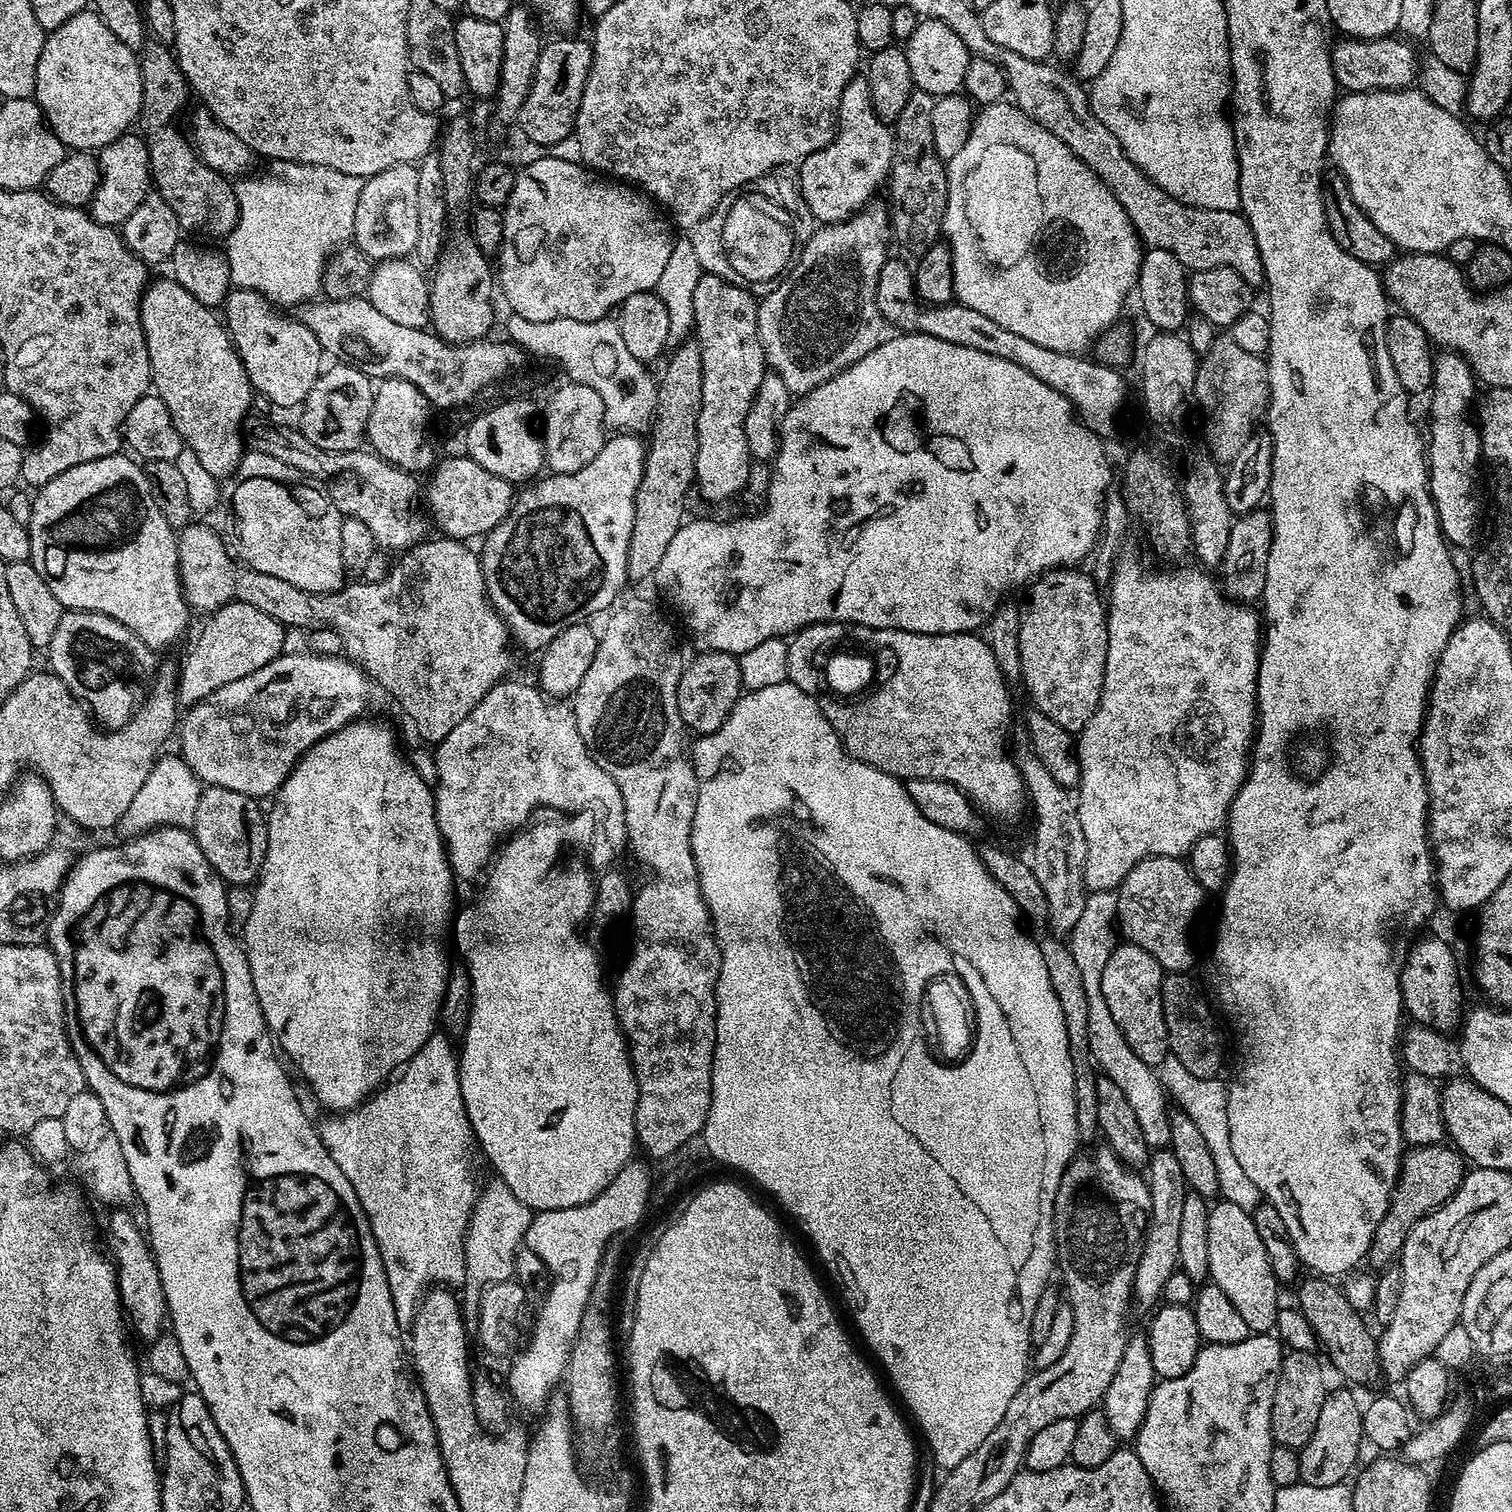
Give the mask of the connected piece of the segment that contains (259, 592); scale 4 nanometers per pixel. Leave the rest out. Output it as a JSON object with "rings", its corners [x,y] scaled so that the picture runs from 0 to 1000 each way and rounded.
{"rings":[[[130,346],[118,350],[116,358],[119,387],[122,389],[122,396],[129,404],[130,402],[134,406],[140,406],[147,399],[159,397],[161,399],[168,401],[168,403],[173,403],[173,406],[179,406],[179,409],[191,416],[218,415],[222,417],[226,423],[227,433],[235,437],[244,448],[251,454],[252,452],[262,462],[263,467],[272,476],[276,485],[278,487],[278,489],[284,493],[288,493],[294,489],[295,485],[298,485],[298,483],[300,483],[300,480],[303,480],[303,478],[306,478],[306,475],[308,475],[311,470],[313,470],[313,467],[321,462],[323,457],[338,445],[336,444],[339,442],[336,415],[323,397],[317,367],[312,365],[308,358],[281,356],[278,360],[269,363],[263,370],[265,370],[257,375],[257,380],[251,384],[238,386],[230,385],[223,392],[204,393],[197,390],[197,388],[192,388],[192,385],[187,382],[181,382],[181,380],[173,380],[167,376],[159,374],[142,350]]]}

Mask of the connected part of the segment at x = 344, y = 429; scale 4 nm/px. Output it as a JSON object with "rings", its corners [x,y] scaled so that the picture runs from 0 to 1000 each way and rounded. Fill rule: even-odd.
{"rings":[[[227,239],[220,240],[220,243],[215,243],[211,250],[208,253],[208,258],[202,261],[201,267],[198,271],[197,282],[208,295],[213,295],[213,298],[224,298],[224,299],[235,299],[241,293],[243,285],[243,277],[247,266],[247,252],[234,241]]]}

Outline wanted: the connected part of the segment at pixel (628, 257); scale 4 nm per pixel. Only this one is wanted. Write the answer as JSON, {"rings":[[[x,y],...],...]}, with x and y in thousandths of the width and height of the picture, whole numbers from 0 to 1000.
{"rings":[[[360,103],[358,106],[351,106],[347,112],[345,110],[341,114],[340,126],[337,126],[337,131],[332,138],[333,146],[332,147],[332,160],[329,167],[329,173],[331,172],[329,190],[330,192],[331,190],[333,192],[337,204],[346,210],[349,210],[351,213],[363,213],[366,210],[380,210],[383,213],[393,213],[394,211],[401,210],[405,205],[409,204],[410,200],[417,197],[417,194],[431,193],[433,191],[445,163],[446,156],[442,154],[442,146],[438,142],[437,138],[425,126],[405,118],[397,118],[386,108],[379,106],[372,106],[370,103]]]}

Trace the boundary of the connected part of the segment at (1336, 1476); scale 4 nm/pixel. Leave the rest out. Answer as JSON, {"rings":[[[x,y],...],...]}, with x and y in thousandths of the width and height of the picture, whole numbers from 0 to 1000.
{"rings":[[[888,917],[884,918],[882,921],[880,919],[876,923],[874,933],[872,935],[872,940],[869,943],[869,948],[866,948],[866,954],[864,954],[862,958],[859,958],[860,978],[862,981],[866,983],[888,981],[897,970],[897,965],[899,963],[899,955],[903,954],[901,943],[902,935],[900,927],[897,927],[897,923],[894,921],[896,920],[894,917]]]}

